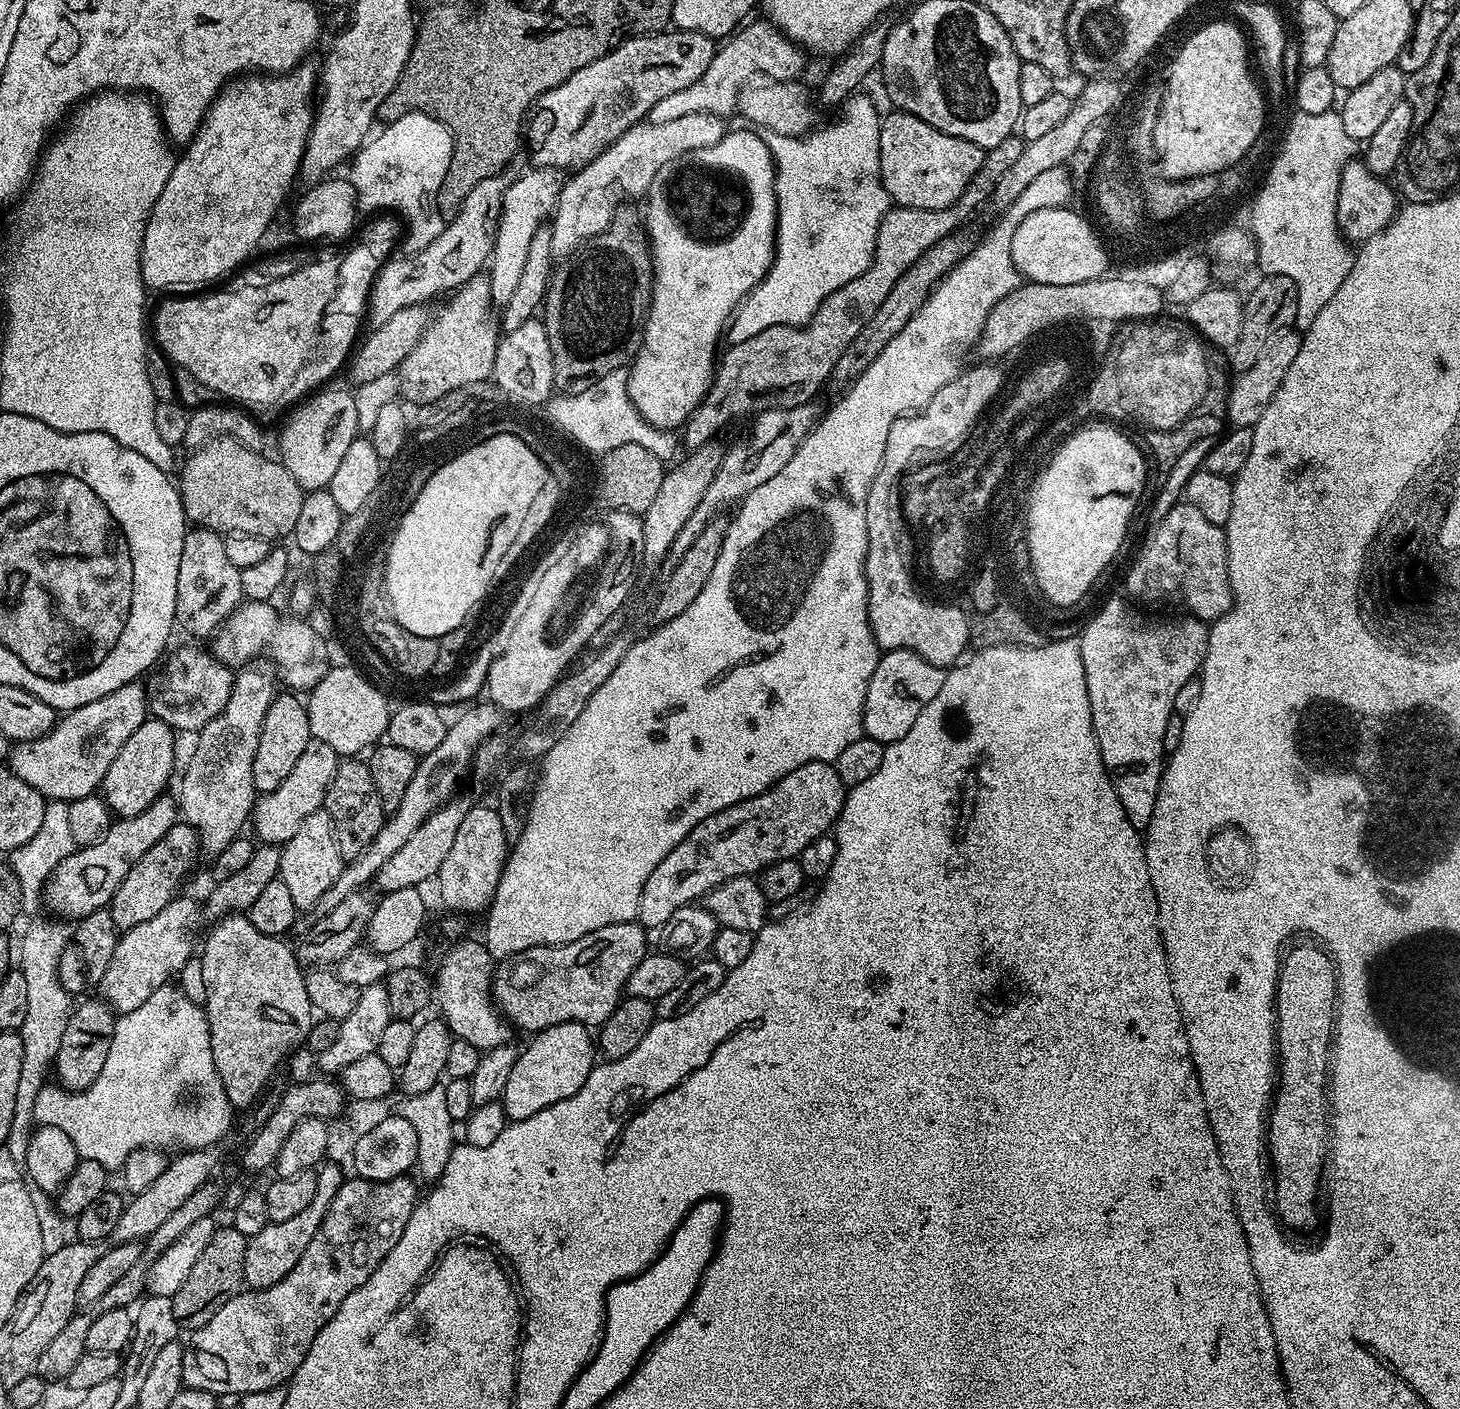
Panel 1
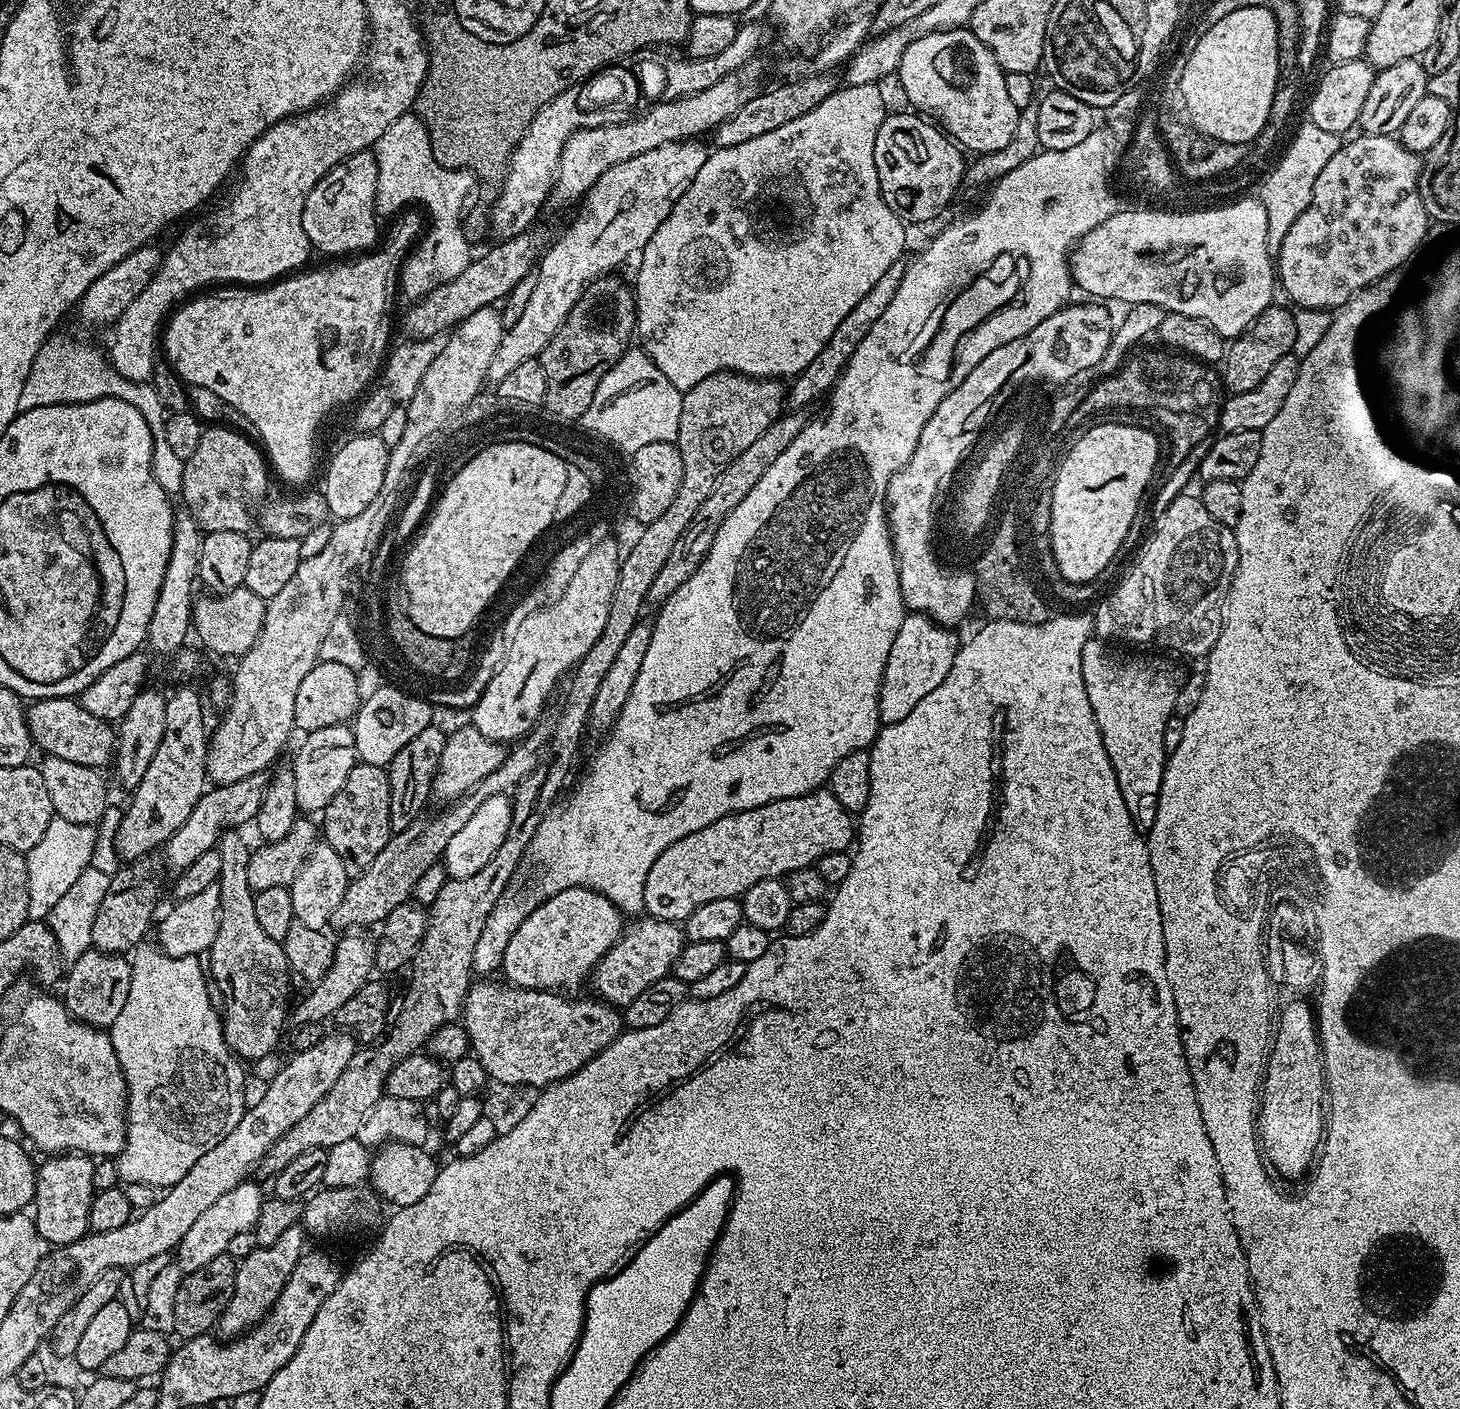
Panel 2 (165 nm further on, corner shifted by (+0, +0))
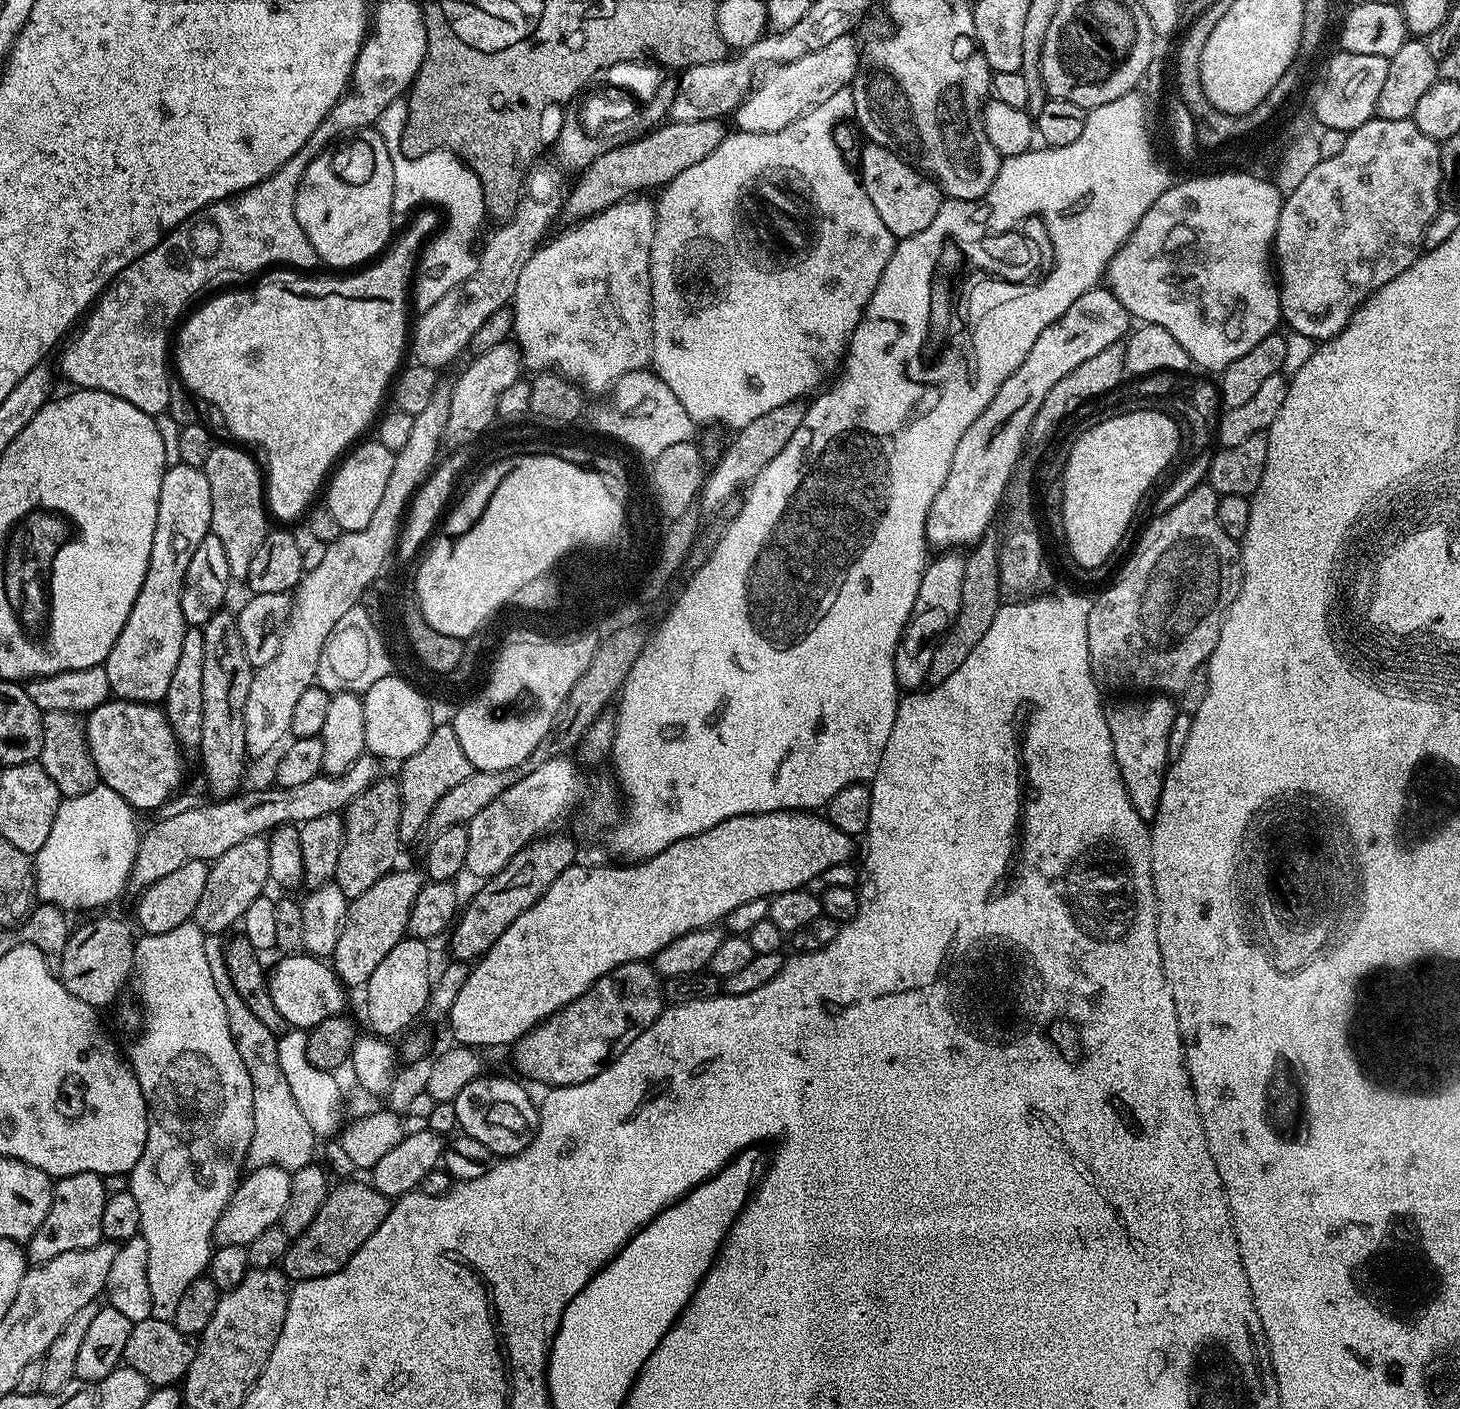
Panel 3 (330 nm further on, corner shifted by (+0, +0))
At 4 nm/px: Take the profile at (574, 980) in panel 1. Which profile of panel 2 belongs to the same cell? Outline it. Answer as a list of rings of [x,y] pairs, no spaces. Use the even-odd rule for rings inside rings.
[[[655,918],[640,919],[644,920],[619,933],[616,944],[610,946],[608,953],[596,963],[590,977],[590,984],[596,987],[595,995],[620,1010],[634,1002],[642,990],[654,986],[658,978],[669,975],[675,969],[686,943],[679,923]]]

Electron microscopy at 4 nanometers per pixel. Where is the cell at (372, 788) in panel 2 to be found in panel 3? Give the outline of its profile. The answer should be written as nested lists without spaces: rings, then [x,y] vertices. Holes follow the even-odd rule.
[[[381,778],[369,788],[362,790],[354,802],[350,802],[342,813],[344,821],[344,841],[342,854],[338,854],[338,870],[334,883],[349,902],[362,898],[378,878],[397,867],[402,845],[398,834],[398,822],[402,814],[402,794],[399,779]]]

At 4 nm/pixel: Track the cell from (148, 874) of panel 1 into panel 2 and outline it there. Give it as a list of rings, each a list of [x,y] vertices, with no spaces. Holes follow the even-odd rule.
[[[263,771],[242,778],[242,782],[209,787],[198,802],[198,806],[190,810],[190,818],[186,818],[186,822],[182,822],[176,833],[162,845],[162,853],[164,852],[162,860],[167,871],[169,868],[172,874],[179,874],[182,870],[186,870],[186,866],[193,864],[201,854],[206,854],[206,850],[217,847],[221,832],[235,829],[240,826],[236,824],[244,824],[247,820],[248,823],[255,821],[258,806],[262,806],[262,798],[268,789],[269,779],[269,773]]]

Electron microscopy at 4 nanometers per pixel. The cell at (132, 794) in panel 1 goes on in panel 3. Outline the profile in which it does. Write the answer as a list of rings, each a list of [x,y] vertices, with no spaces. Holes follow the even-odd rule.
[[[181,463],[165,468],[146,578],[138,598],[134,598],[134,606],[130,610],[130,618],[126,618],[126,626],[122,626],[122,634],[118,634],[103,663],[113,697],[159,705],[166,690],[170,690],[170,678],[174,675],[174,666],[178,666],[186,631],[182,618],[182,586],[186,570],[190,566],[190,558],[194,558],[194,550],[198,550],[198,542],[209,536],[211,527],[212,495],[204,469]]]

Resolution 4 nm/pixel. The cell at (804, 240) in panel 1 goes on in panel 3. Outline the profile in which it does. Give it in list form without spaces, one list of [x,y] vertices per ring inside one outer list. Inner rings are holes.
[[[847,87],[838,90],[838,94],[834,94],[826,102],[822,102],[817,106],[817,108],[812,108],[805,112],[803,116],[799,116],[794,122],[782,126],[782,130],[774,130],[773,132],[729,131],[725,135],[724,141],[718,146],[718,150],[714,150],[712,154],[706,154],[706,158],[702,158],[702,162],[694,162],[694,166],[682,170],[682,174],[678,174],[678,178],[674,178],[669,184],[659,189],[657,196],[660,197],[655,197],[654,200],[656,225],[654,226],[654,238],[650,246],[650,282],[652,283],[652,359],[650,364],[656,375],[662,378],[662,382],[666,382],[666,386],[670,386],[670,390],[674,390],[674,398],[678,398],[678,402],[682,402],[682,410],[686,410],[686,414],[690,414],[690,418],[697,425],[725,424],[726,427],[732,428],[731,430],[739,430],[742,426],[750,426],[750,422],[754,422],[754,418],[762,418],[762,414],[767,414],[769,410],[775,410],[778,406],[786,406],[799,401],[801,398],[804,398],[800,396],[806,395],[807,392],[813,391],[812,393],[815,393],[829,379],[828,372],[833,371],[832,373],[835,373],[841,367],[848,351],[848,344],[851,342],[854,330],[864,313],[864,307],[870,302],[870,298],[882,278],[882,270],[886,270],[886,262],[890,262],[890,258],[894,254],[898,243],[898,237],[890,234],[890,230],[886,230],[886,222],[882,222],[882,217],[878,214],[878,210],[874,210],[874,202],[870,202],[870,194],[866,194],[857,169],[853,165],[852,168],[848,165],[848,160],[844,157],[843,150],[836,145],[836,123],[839,120],[846,119],[847,116],[849,119],[853,113],[854,98],[852,97],[852,89]]]

